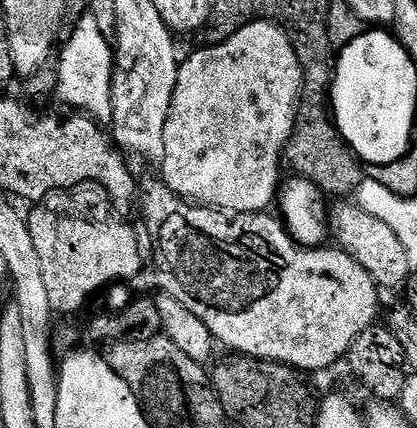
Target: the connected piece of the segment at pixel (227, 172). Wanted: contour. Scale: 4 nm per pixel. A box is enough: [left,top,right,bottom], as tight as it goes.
[162,21,304,215]

